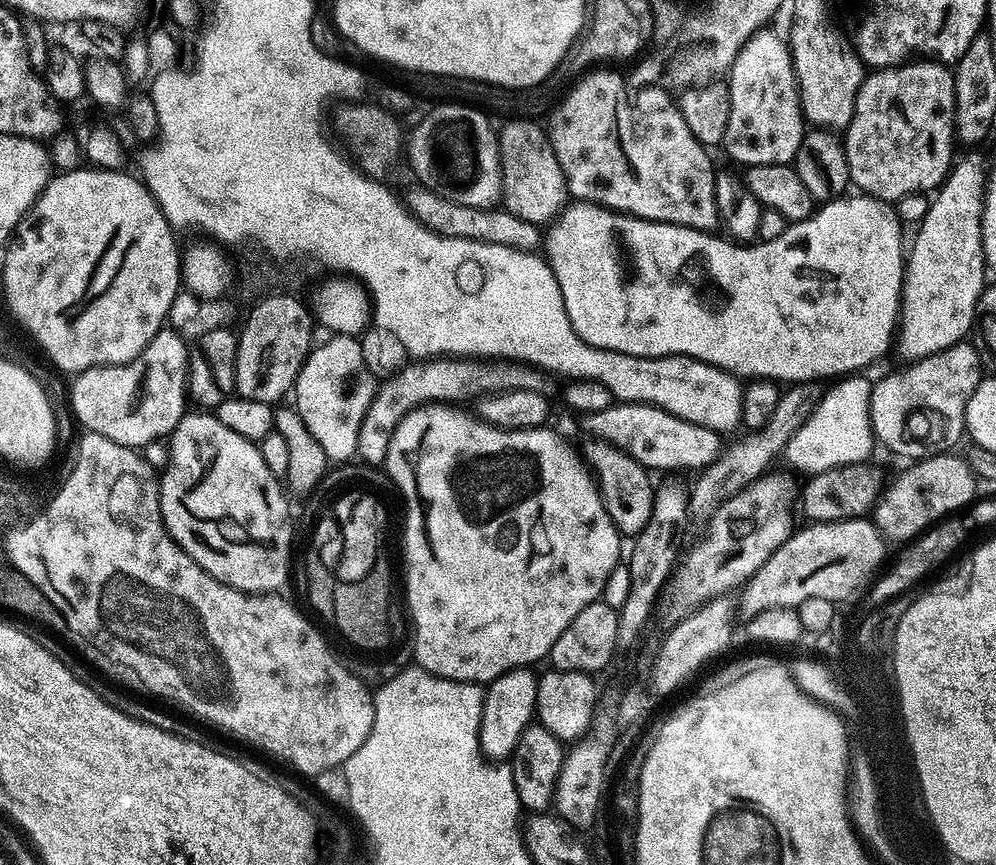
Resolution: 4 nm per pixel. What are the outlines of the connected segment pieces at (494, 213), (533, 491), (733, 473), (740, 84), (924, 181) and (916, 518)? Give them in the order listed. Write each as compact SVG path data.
M417 187L417 192L406 196L406 207L419 224L424 224L431 232L450 238L466 238L487 244L506 246L510 250L535 253L542 244L541 229L534 222L526 222L526 218L518 218L518 214L509 212L503 207L475 208L462 206L437 192L429 192L427 188Z
M433 402L406 414L406 418L398 422L394 438L390 438L390 450L383 467L388 468L389 478L400 487L400 492L408 503L405 530L428 539L408 540L404 544L404 564L408 567L404 572L404 588L408 591L408 612L412 615L412 628L416 631L415 663L444 680L464 680L468 684L484 686L515 668L536 666L540 659L544 660L549 655L558 641L558 634L562 634L562 630L566 630L566 626L570 626L570 622L574 622L574 618L578 618L578 614L586 610L586 606L603 597L606 578L610 578L610 574L622 560L622 536L603 506L593 473L579 455L576 457L572 453L567 442L558 433L551 432L551 427L507 432L475 415L467 416L452 408L455 407Z
M796 382L789 388L792 388L789 392L781 391L778 406L774 406L774 415L764 428L744 434L737 444L729 443L717 458L716 463L699 473L700 481L690 488L688 498L688 514L693 521L700 519L703 521L711 517L719 504L728 499L732 493L745 488L753 480L763 477L768 470L766 468L771 466L772 459L783 453L788 439L803 426L805 418L812 413L814 407L813 385L808 382Z
M761 30L755 32L742 46L738 58L732 64L727 77L730 94L730 122L722 145L738 163L743 166L753 164L792 164L798 154L798 146L806 131L804 112L800 108L800 87L796 84L796 71L792 65L792 54L785 37L776 32Z
M905 62L899 66L891 68L882 68L873 71L871 74L865 75L864 84L860 88L859 94L856 96L856 109L852 115L852 120L848 123L846 131L842 136L844 145L844 153L848 159L848 174L853 185L856 184L861 193L869 196L875 196L878 200L886 200L895 202L901 200L906 194L914 194L915 192L931 193L933 190L939 189L944 179L948 177L948 173L954 163L954 155L952 156L952 140L957 139L956 135L956 77L953 69L943 62L924 62L928 64L912 64L916 62Z
M949 450L938 456L926 456L923 460L909 463L909 468L889 488L887 485L880 492L874 505L874 523L889 541L911 542L921 532L967 509L977 499L978 477L972 472L968 460L956 454Z

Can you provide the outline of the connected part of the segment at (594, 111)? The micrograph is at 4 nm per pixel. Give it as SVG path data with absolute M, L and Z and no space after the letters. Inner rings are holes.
M589 70L583 76L577 79L562 96L562 99L552 108L550 119L552 118L552 132L550 128L550 139L552 149L558 158L558 166L562 166L562 174L568 183L568 191L577 201L587 202L590 204L599 204L602 208L610 208L613 212L623 212L630 216L638 216L642 220L659 220L666 224L681 224L687 228L696 228L705 234L713 231L712 227L717 227L718 213L716 210L716 178L717 169L712 169L712 160L709 149L698 142L698 138L694 138L694 134L690 134L690 126L686 123L678 123L678 120L672 120L672 136L660 136L660 140L632 140L632 136L620 136L615 129L615 113L621 100L625 99L624 80L618 73L612 72L616 70ZM644 144L652 144L652 148L660 148L660 152L648 152L648 148L644 148ZM652 156L660 156L659 162L652 161Z

